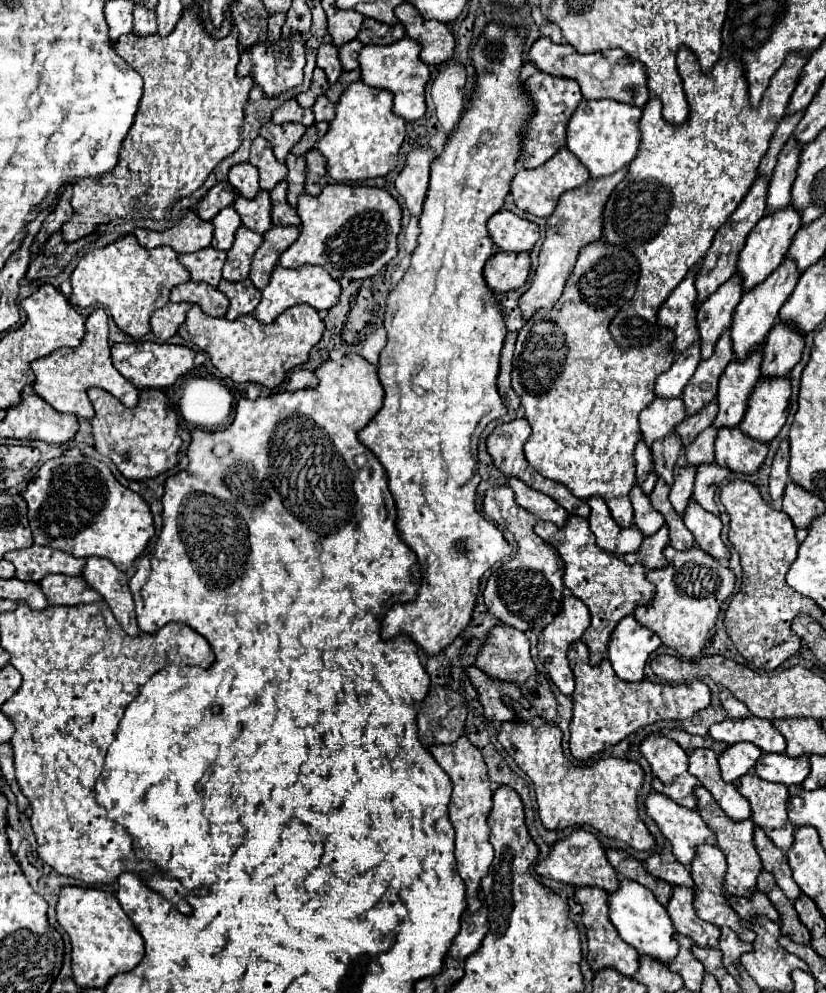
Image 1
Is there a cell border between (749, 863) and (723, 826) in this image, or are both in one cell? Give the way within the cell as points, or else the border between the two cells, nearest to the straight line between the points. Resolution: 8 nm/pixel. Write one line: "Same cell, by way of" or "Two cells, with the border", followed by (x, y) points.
Same cell, by way of (731, 846)

